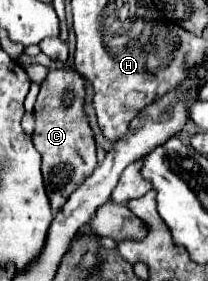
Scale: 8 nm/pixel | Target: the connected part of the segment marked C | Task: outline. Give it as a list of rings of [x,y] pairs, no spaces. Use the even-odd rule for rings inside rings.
[[[65,67],[65,69],[49,69],[49,75],[41,83],[41,91],[35,103],[35,131],[31,137],[33,137],[33,145],[39,149],[43,157],[41,169],[43,169],[45,189],[47,189],[53,213],[65,205],[69,195],[97,167],[95,139],[83,111],[83,97],[85,97],[85,85],[81,75]],[[67,93],[73,93],[73,99],[71,99],[73,103],[69,107],[65,105]]]

